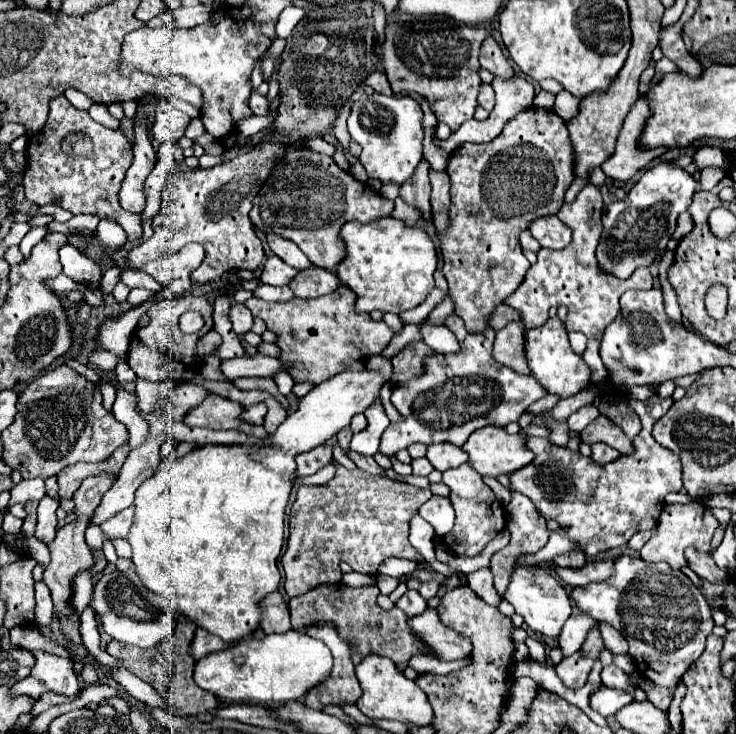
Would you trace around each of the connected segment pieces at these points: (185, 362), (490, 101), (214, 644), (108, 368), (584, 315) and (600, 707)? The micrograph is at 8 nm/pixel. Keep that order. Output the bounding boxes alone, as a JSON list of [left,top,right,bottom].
[[127,295,213,383],[479,83,495,111],[191,629,231,661],[89,351,117,373],[505,183,653,339],[589,687,633,717]]

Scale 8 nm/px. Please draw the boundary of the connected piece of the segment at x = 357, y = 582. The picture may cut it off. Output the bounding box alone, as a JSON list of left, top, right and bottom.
[343,571,375,587]

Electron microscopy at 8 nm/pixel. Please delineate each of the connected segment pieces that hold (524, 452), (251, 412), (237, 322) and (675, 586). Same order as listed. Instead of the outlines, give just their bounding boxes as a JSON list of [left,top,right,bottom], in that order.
[[463,425,533,477],[243,403,267,425],[229,303,253,335],[571,557,715,711]]

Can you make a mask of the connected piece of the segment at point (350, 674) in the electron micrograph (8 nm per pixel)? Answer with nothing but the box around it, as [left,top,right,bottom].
[305,621,361,709]

